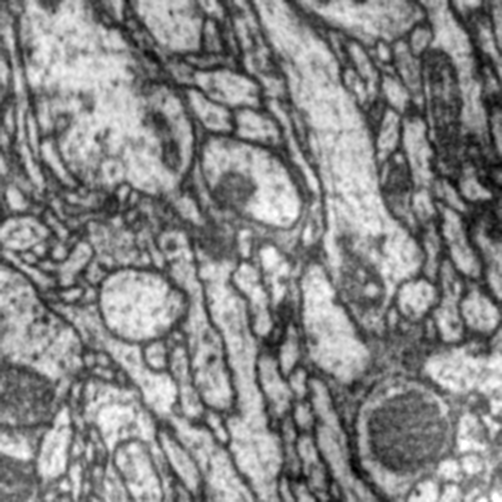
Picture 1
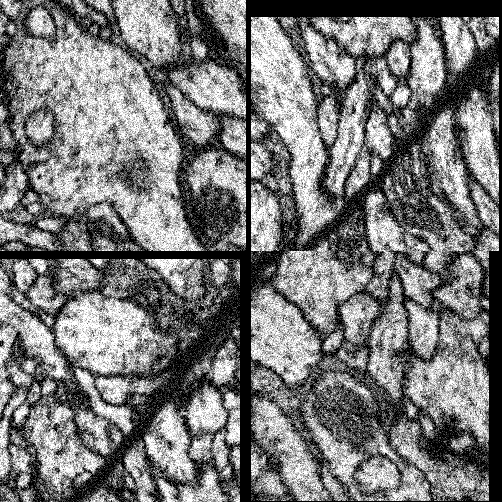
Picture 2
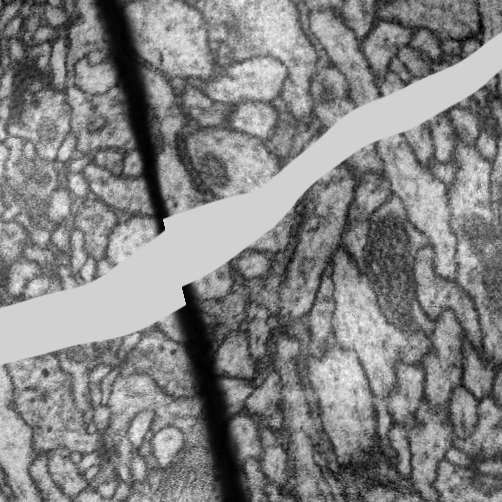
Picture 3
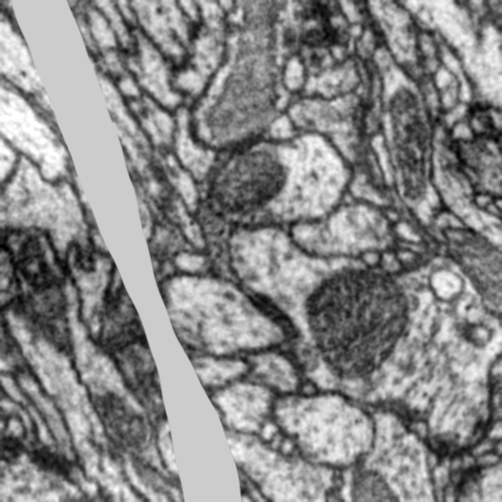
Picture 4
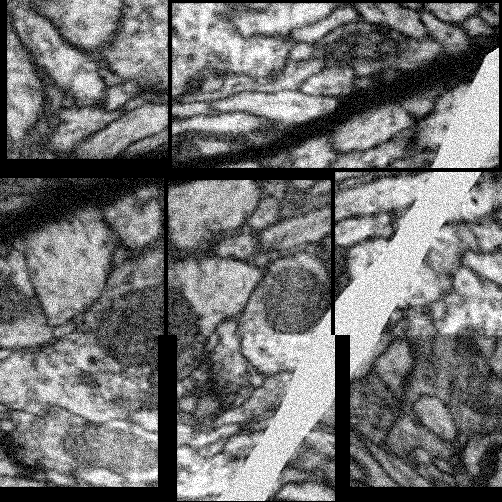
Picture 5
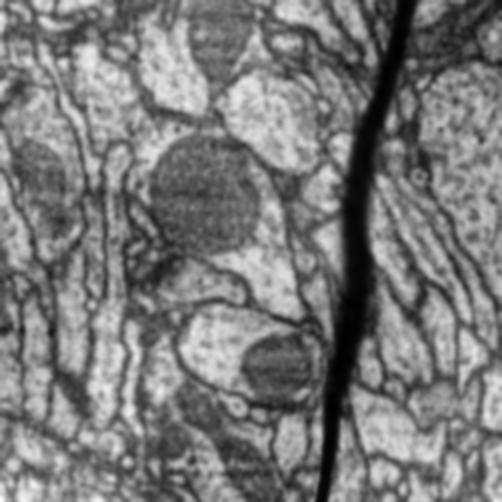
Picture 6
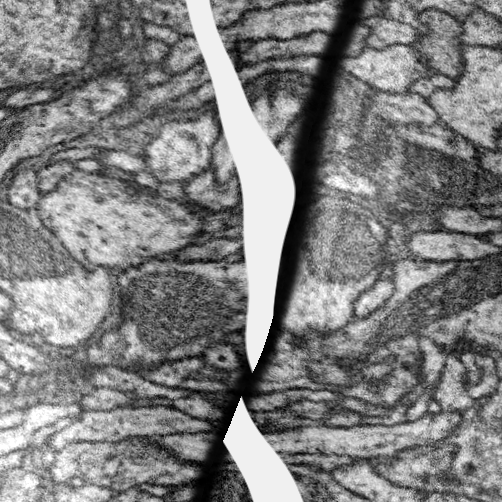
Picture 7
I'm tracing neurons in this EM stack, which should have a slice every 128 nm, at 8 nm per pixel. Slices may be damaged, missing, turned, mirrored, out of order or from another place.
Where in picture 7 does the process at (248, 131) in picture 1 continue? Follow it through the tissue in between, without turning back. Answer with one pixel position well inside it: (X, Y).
(267, 120)

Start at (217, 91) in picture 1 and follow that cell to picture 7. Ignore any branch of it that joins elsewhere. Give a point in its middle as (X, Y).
(186, 148)

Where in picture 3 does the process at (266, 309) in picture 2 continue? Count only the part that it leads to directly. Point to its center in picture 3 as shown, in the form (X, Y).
(347, 405)

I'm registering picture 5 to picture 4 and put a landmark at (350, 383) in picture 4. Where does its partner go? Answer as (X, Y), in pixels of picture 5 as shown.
(97, 317)

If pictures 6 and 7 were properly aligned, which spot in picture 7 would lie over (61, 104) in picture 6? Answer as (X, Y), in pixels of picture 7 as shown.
(79, 431)

